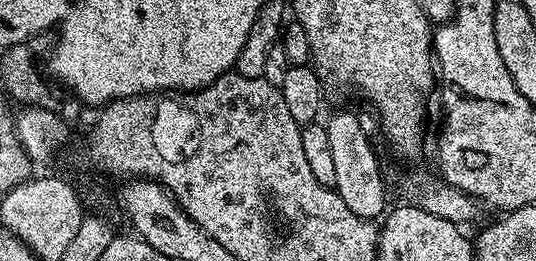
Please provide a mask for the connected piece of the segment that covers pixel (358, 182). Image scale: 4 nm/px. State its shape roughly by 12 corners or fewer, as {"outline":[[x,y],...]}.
{"outline":[[353,113],[325,125],[332,188],[364,221],[386,212],[377,153]]}

